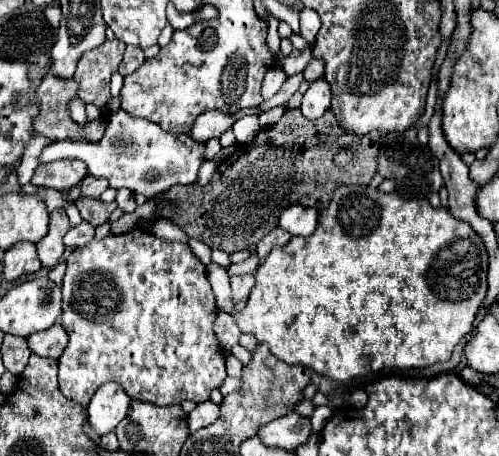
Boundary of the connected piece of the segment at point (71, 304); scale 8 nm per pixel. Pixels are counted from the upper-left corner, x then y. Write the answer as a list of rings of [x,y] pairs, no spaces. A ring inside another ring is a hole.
[[[135,227],[133,231],[129,231],[125,235],[109,235],[101,241],[93,239],[83,247],[73,249],[67,257],[67,273],[63,277],[61,325],[65,327],[65,331],[69,335],[69,345],[65,347],[63,355],[59,357],[59,387],[61,387],[61,393],[67,399],[87,407],[87,403],[91,401],[91,397],[95,395],[99,385],[103,385],[107,381],[119,381],[119,385],[123,385],[125,393],[135,401],[147,401],[147,403],[153,403],[153,405],[179,405],[183,399],[191,399],[195,403],[207,401],[211,389],[221,387],[223,379],[227,377],[225,355],[223,355],[223,351],[217,343],[215,333],[213,333],[215,317],[217,317],[217,303],[215,303],[215,295],[213,295],[211,283],[209,283],[207,273],[205,273],[205,265],[191,253],[191,249],[185,243],[157,239],[153,233],[139,229],[139,227]]]

